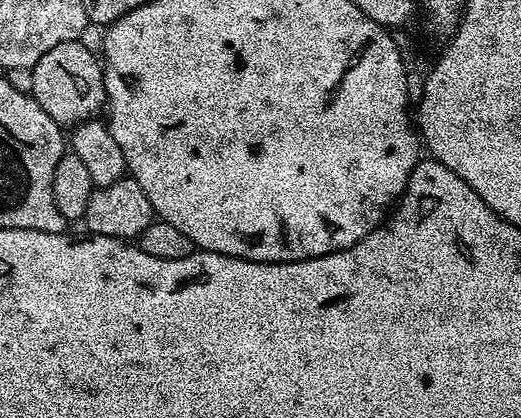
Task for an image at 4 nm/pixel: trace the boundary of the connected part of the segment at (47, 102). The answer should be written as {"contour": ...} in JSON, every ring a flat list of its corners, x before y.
{"contour":[[81,40,68,43,56,43,52,51,40,55,40,59,29,70,30,96,48,111,56,124,63,127,73,127,82,121,89,121,95,116,98,108,106,105,106,78,104,65,99,54,94,53,88,46,82,45]]}

